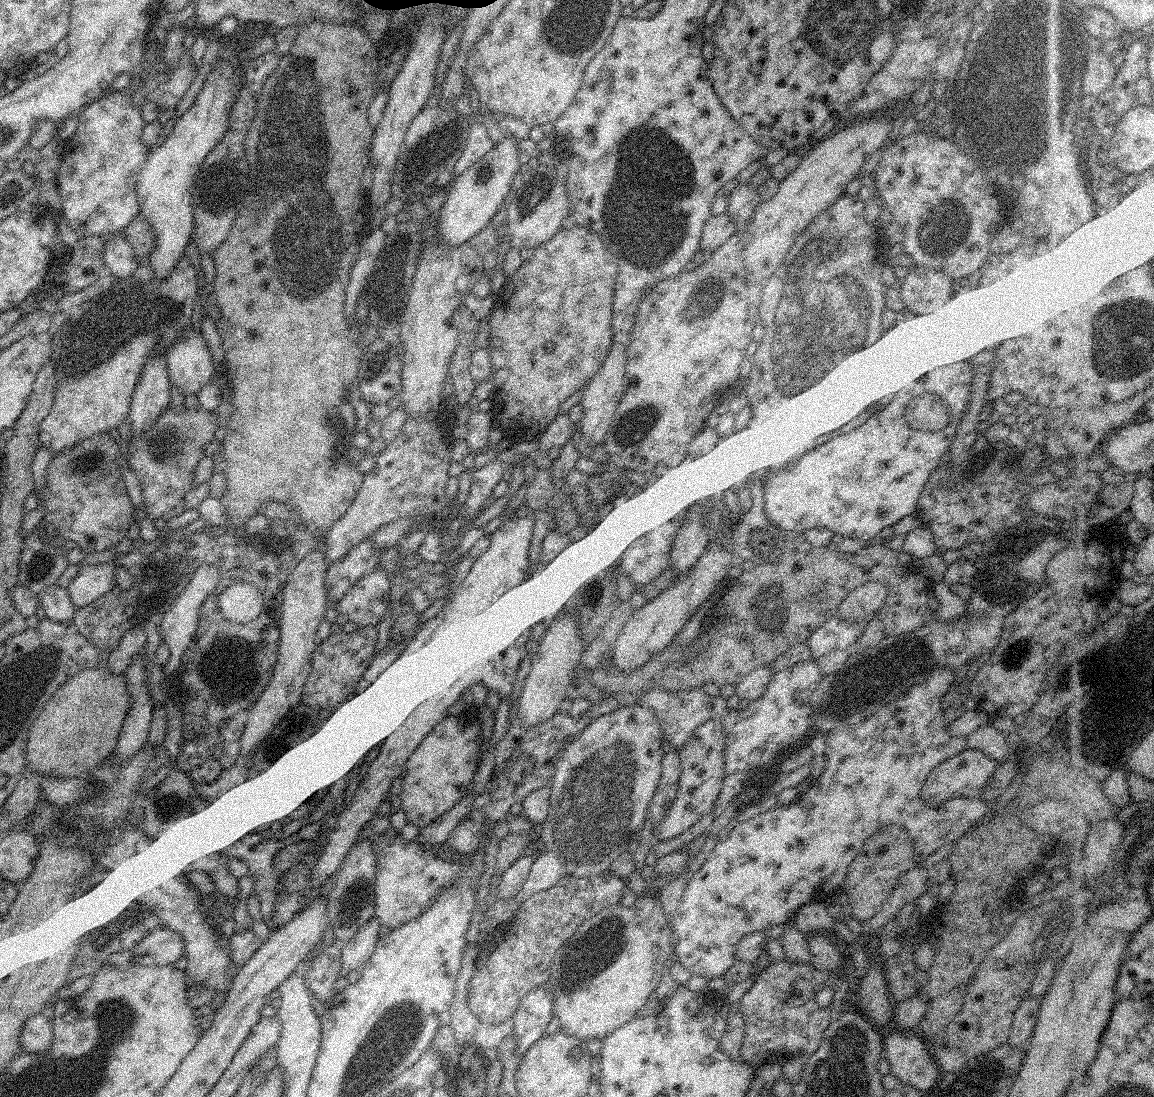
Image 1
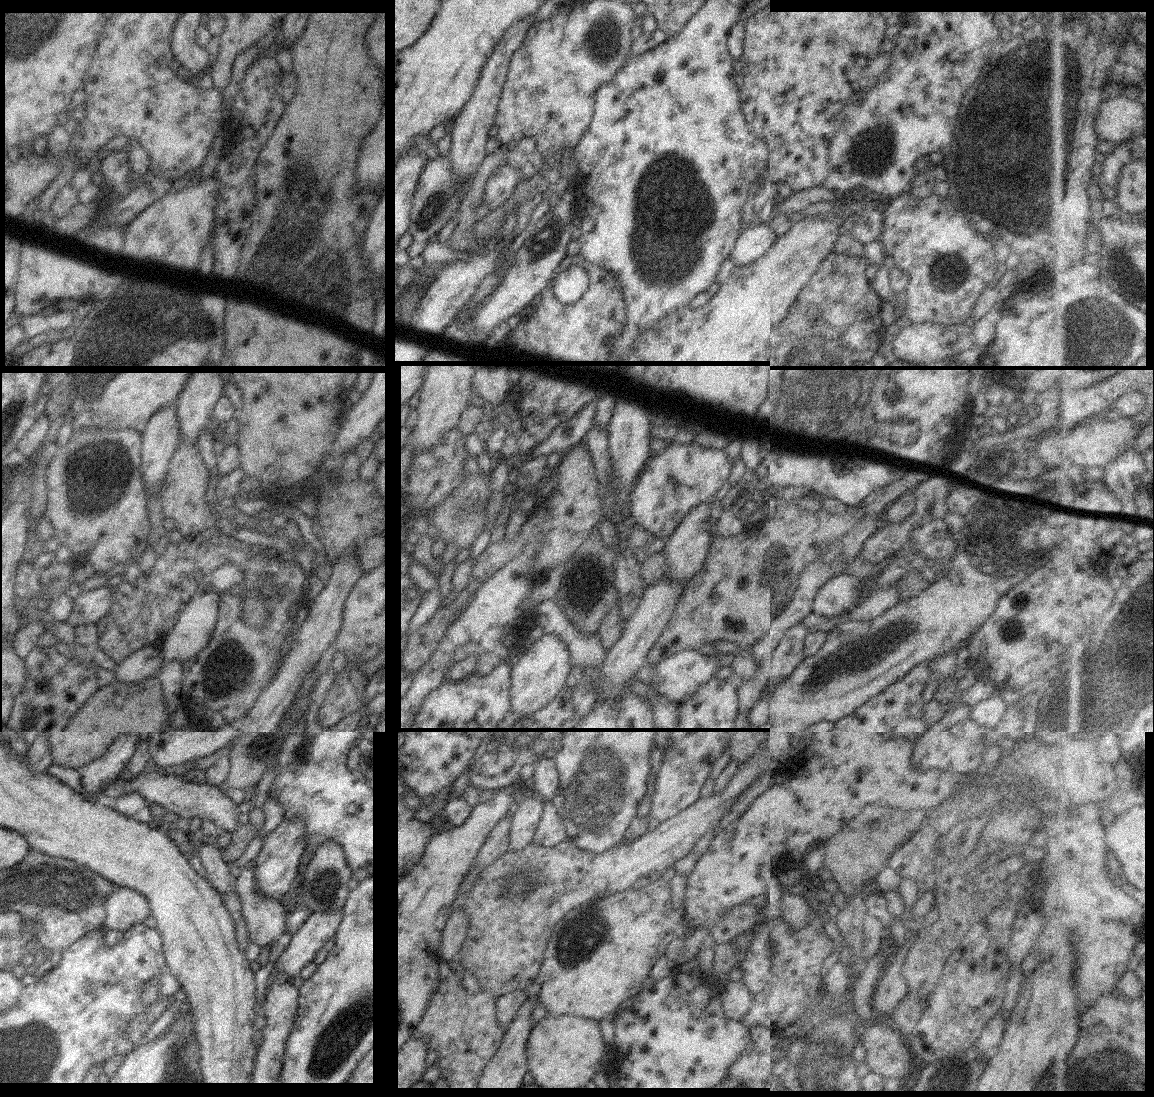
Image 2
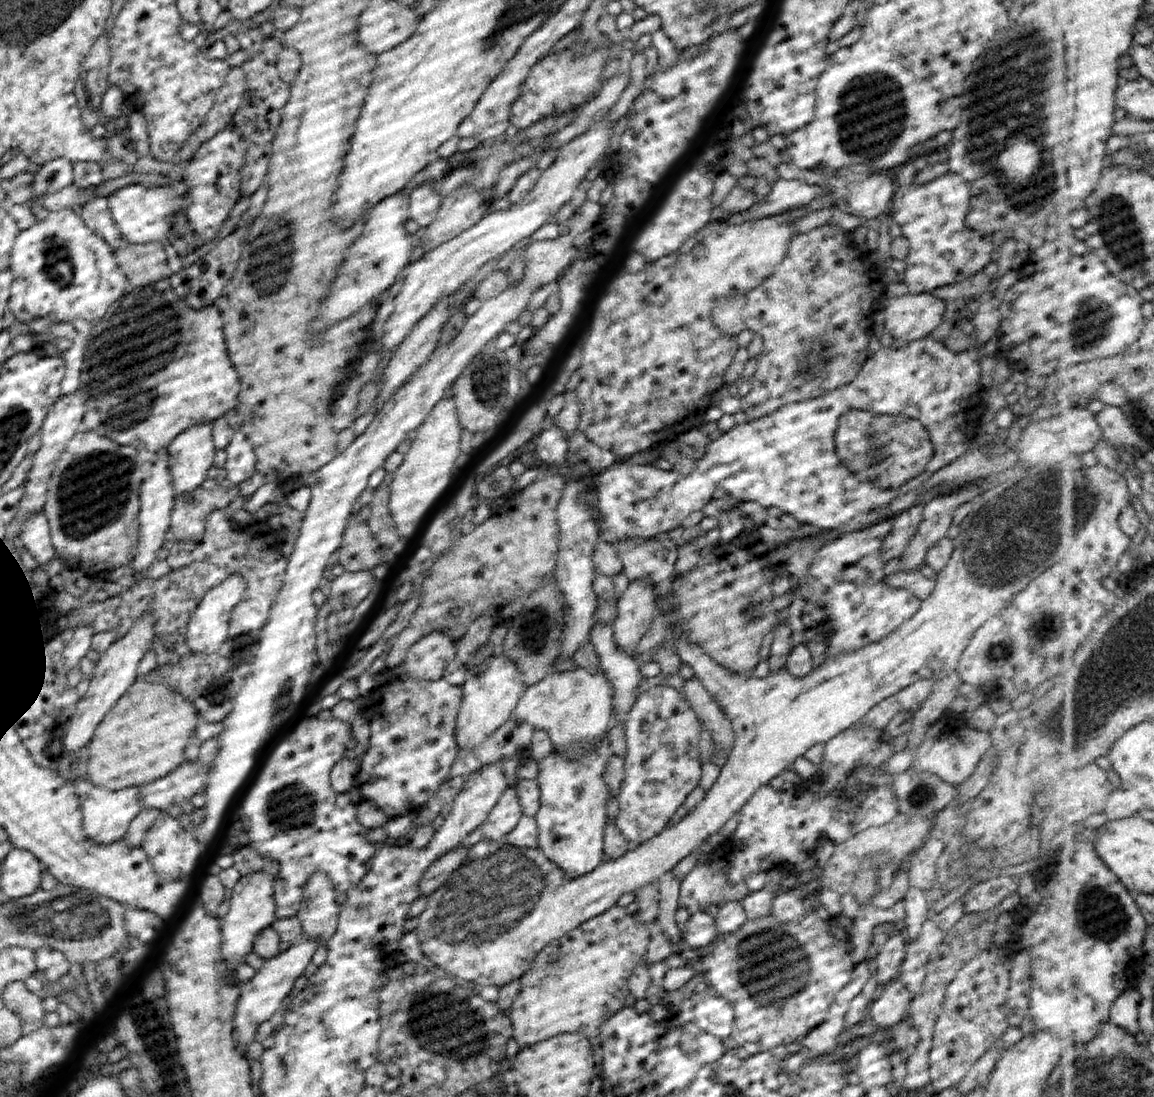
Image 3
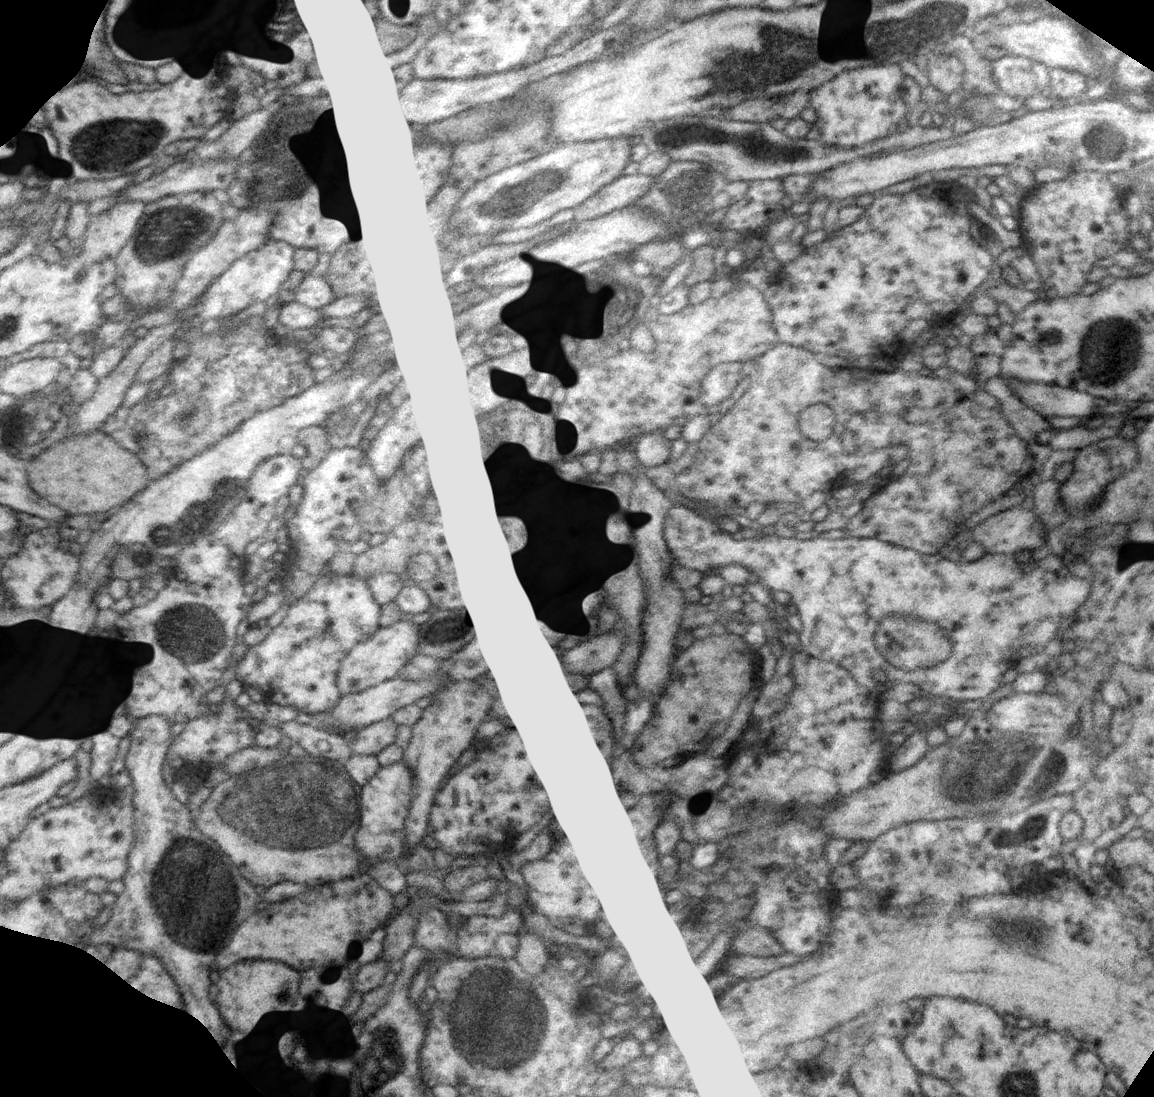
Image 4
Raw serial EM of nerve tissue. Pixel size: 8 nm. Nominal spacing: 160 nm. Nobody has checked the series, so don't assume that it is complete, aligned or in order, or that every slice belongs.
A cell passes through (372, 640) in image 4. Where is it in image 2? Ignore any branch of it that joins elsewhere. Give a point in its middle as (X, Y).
(542, 672)

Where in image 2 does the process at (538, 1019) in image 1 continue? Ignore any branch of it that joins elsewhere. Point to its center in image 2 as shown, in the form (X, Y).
(502, 1077)

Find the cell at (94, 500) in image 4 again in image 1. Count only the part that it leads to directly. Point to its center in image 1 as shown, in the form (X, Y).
(80, 729)

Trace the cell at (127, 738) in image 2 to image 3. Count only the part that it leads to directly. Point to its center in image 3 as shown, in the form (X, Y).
(106, 815)

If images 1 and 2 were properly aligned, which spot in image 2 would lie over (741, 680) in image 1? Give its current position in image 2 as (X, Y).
(753, 644)

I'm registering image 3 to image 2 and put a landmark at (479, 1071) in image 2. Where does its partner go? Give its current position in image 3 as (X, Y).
(458, 1079)

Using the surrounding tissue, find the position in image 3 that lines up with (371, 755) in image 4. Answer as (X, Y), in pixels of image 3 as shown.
(521, 812)

